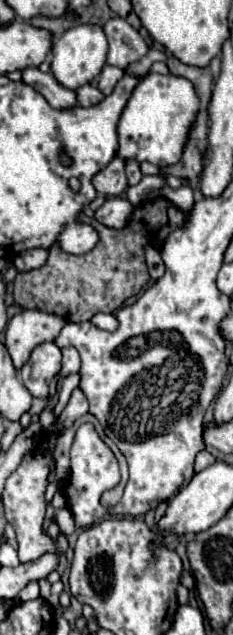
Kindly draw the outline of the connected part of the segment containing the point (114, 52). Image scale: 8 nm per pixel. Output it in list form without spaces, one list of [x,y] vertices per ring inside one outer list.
[[[122,17],[110,19],[104,25],[104,33],[110,43],[108,65],[126,69],[130,63],[142,59],[150,49],[144,37],[132,25],[128,25]]]

